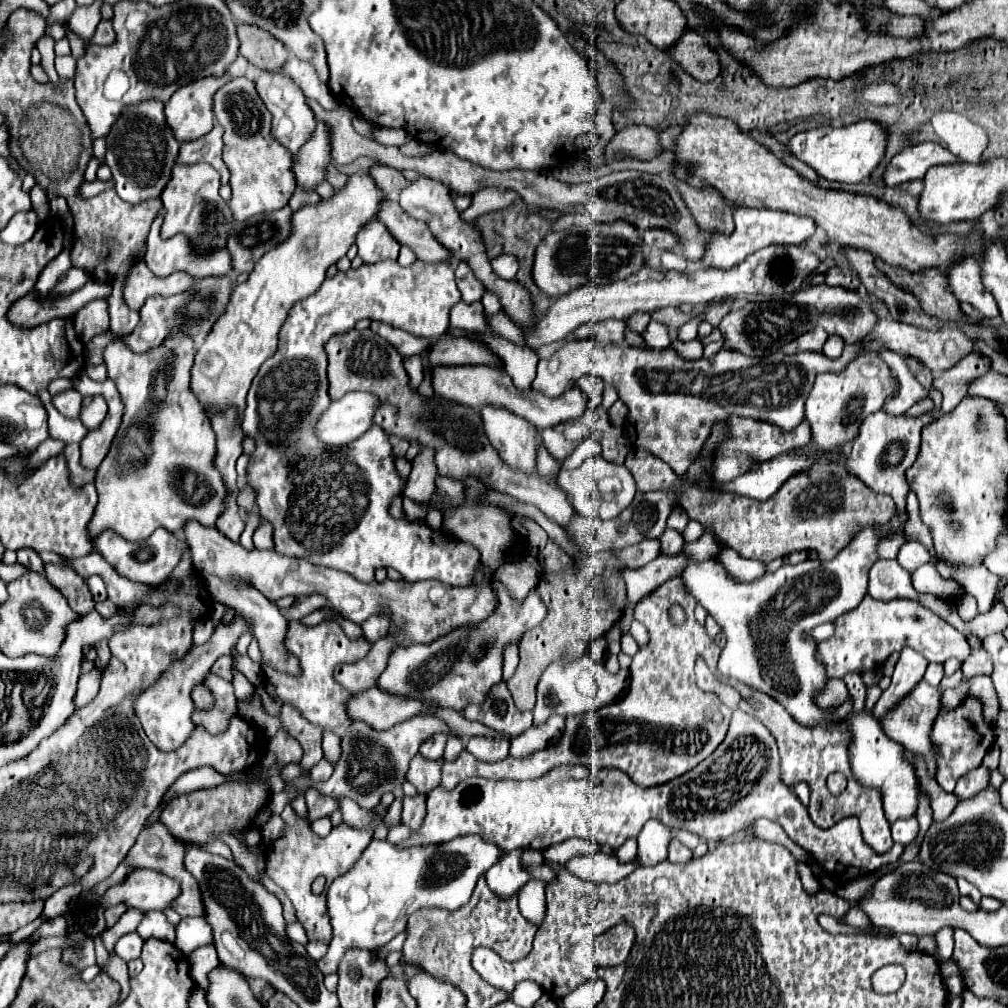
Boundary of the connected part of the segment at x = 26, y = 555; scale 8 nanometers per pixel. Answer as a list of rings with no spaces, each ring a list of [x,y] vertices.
[[[22,547],[22,549],[16,551],[16,555],[18,555],[18,563],[24,563],[26,567],[30,567],[36,573],[44,573],[44,563],[42,563],[40,555],[34,549]]]

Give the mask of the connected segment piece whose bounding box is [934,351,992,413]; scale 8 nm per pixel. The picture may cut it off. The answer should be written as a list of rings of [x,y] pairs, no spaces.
[[[972,351],[970,355],[966,355],[966,359],[958,361],[958,367],[952,367],[950,371],[944,371],[938,379],[934,379],[934,387],[938,387],[944,397],[940,411],[952,411],[966,395],[968,387],[988,371],[992,371],[990,359],[978,351]]]

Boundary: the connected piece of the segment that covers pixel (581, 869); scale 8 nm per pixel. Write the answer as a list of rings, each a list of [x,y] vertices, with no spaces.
[[[588,853],[588,855],[576,855],[568,859],[566,869],[580,879],[594,881],[594,883],[616,883],[624,879],[628,873],[632,873],[638,867],[638,857],[634,857],[628,863],[618,861],[614,853]]]

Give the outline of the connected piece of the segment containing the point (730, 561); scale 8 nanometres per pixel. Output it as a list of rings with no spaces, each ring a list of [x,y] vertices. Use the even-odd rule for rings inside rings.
[[[724,547],[720,551],[718,559],[724,563],[726,571],[738,581],[754,581],[754,579],[760,579],[762,575],[766,575],[766,565],[762,561],[746,559],[738,551],[732,551],[730,547]]]

